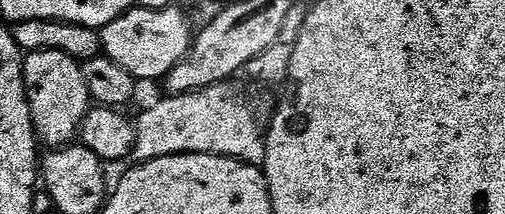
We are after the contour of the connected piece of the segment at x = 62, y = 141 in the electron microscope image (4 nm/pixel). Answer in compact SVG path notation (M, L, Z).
M30 51L23 56L24 60L24 92L28 95L28 104L32 114L32 124L36 130L36 138L45 148L59 149L69 146L79 136L80 126L90 110L90 96L86 89L84 68L77 60L61 51Z

